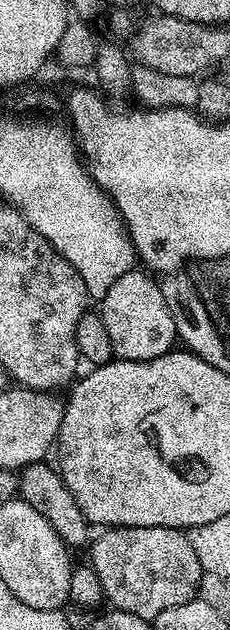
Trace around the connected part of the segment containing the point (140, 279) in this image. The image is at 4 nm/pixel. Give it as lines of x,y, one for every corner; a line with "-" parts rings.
135,267
127,275
121,276
108,289
107,295
99,298
99,305
103,327
107,327
116,360
150,361
159,359
159,355
174,348
178,340
175,319
167,307
160,284
148,272

